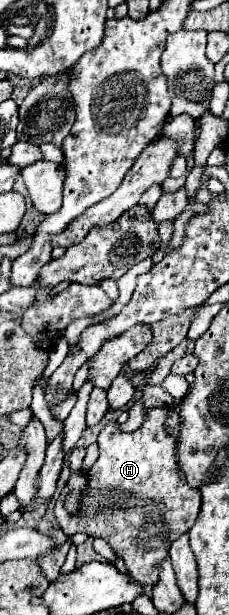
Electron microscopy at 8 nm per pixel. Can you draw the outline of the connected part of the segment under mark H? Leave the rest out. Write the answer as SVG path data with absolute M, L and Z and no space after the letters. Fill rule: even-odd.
M148 409L142 427L132 433L120 431L118 421L110 421L108 425L104 425L104 429L100 431L100 457L86 473L88 487L82 493L80 511L70 513L64 505L66 497L70 493L68 485L64 485L60 499L56 501L56 507L54 507L54 517L60 525L60 529L64 531L64 535L70 537L74 533L86 533L94 539L102 537L110 545L110 549L118 557L124 559L128 575L132 579L136 579L140 585L156 583L156 563L160 563L160 559L164 559L168 555L168 551L170 551L168 539L172 543L176 537L186 533L194 525L198 511L200 511L200 491L188 487L184 473L178 466L176 443L164 431L166 417L168 417L168 409Z

